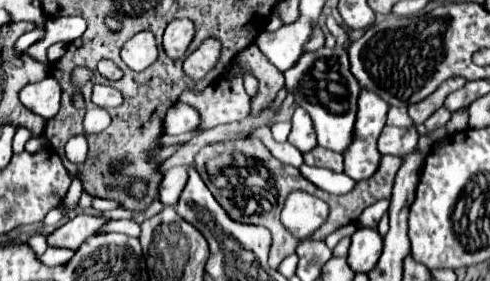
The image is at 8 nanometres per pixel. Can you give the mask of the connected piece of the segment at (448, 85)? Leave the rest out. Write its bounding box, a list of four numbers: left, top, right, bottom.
[408,77,465,124]

